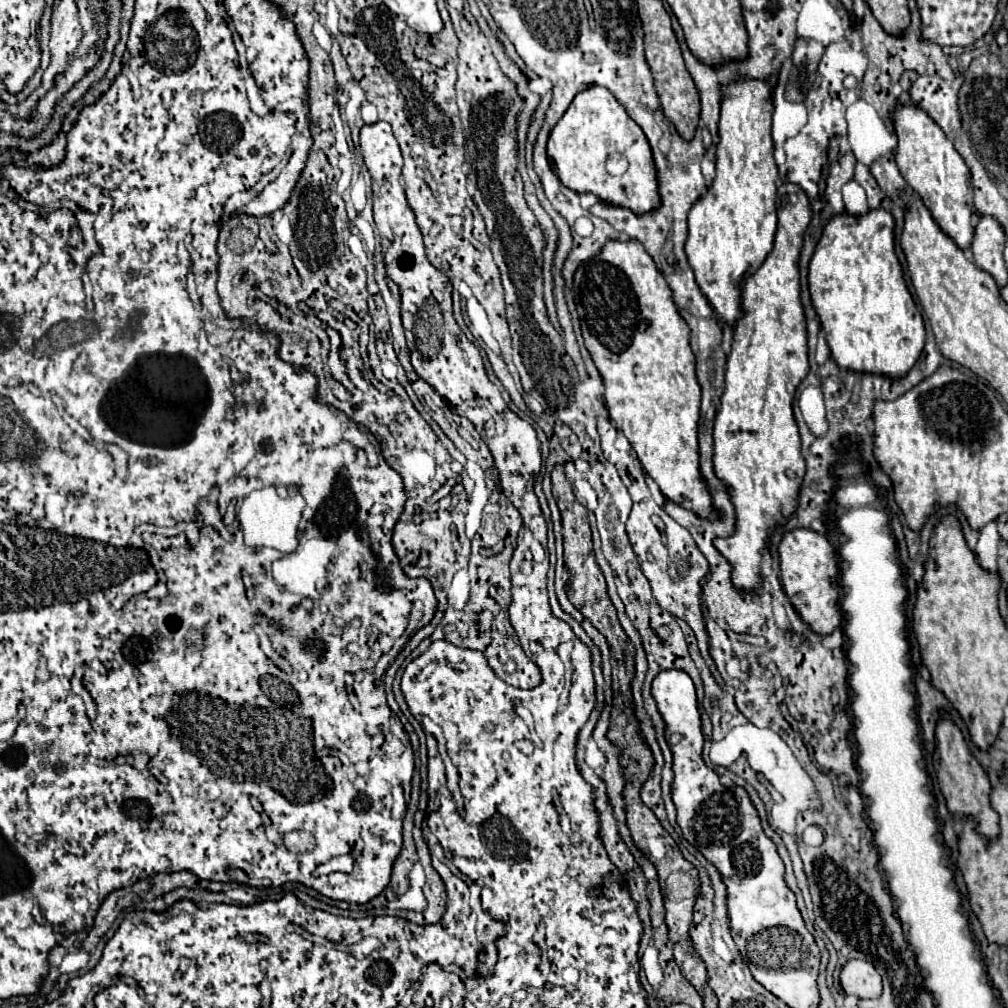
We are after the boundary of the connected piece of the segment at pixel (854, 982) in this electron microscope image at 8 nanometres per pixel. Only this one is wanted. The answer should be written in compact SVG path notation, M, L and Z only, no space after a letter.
M851 959L841 971L841 987L847 995L855 995L861 999L875 999L883 993L881 975L867 961Z

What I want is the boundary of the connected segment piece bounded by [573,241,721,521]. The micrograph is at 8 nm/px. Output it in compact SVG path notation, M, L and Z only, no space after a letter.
M607 241L603 253L599 253L595 261L587 261L587 265L579 267L575 273L573 291L585 347L607 387L605 403L611 419L633 445L645 473L659 485L661 493L669 501L693 511L701 519L719 519L721 515L717 509L713 509L713 497L699 469L697 425L701 387L695 377L695 355L689 347L689 327L679 315L673 301L673 291L669 289L655 261L639 241Z

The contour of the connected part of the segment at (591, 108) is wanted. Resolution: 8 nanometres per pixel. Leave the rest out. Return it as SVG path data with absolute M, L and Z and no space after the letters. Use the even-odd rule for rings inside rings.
M593 85L575 97L571 109L567 109L551 131L547 155L559 181L575 193L593 193L601 201L631 209L637 215L645 215L661 207L651 145L623 105L619 105L613 93L603 87ZM611 153L621 153L629 161L629 167L621 177L613 177L605 169L605 161Z

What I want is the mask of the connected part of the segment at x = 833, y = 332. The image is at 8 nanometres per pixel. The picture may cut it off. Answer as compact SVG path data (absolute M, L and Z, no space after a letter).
M871 209L865 215L841 213L827 223L809 265L809 291L821 327L827 333L831 355L839 367L903 377L919 359L925 345L923 317L903 279L895 253L895 219L887 209Z

